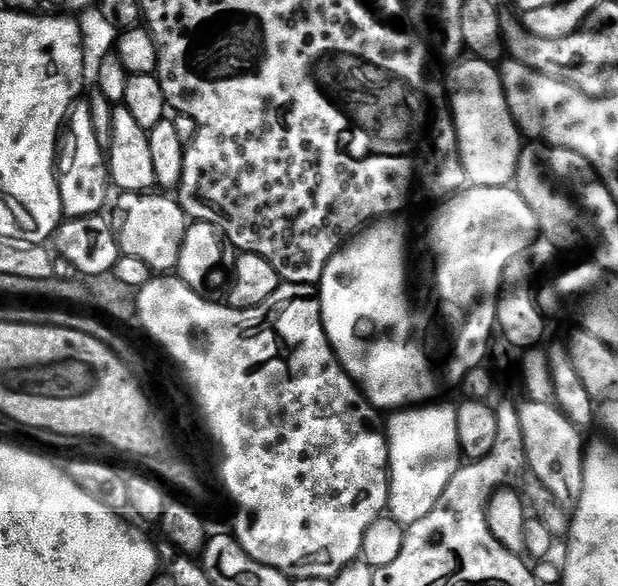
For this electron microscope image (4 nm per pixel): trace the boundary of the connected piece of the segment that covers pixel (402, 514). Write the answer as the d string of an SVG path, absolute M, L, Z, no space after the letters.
M409 406L396 410L386 420L388 438L388 507L390 516L403 526L426 518L438 506L450 478L462 467L462 453L458 442L458 418L456 408L428 408L432 406Z

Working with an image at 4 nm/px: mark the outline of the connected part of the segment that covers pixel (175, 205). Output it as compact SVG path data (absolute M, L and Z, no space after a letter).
M120 192L117 195L116 220L114 216L116 240L123 255L146 262L153 273L172 274L176 272L190 221L179 199L172 197L171 200L168 194L156 195L142 192Z

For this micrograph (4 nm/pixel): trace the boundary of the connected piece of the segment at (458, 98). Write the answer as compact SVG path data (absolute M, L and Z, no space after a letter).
M467 59L454 66L457 66L452 72L456 96L453 94L450 102L464 177L471 187L509 187L517 176L524 138L510 114L499 69L491 61Z

